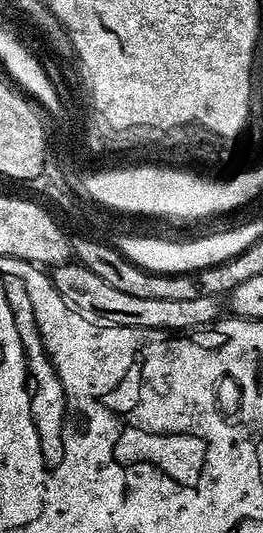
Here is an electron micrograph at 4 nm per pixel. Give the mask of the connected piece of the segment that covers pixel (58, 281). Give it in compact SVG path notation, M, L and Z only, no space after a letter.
M76 261L56 264L52 268L51 278L59 297L63 297L66 305L73 307L87 321L91 321L91 325L100 327L159 329L184 333L193 331L196 327L207 327L223 315L222 300L216 295L191 297L191 301L162 301L151 297L134 297L107 285L103 277L91 273L91 269Z

